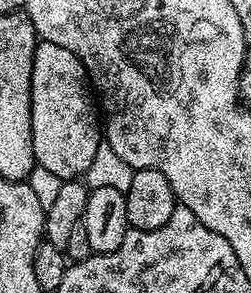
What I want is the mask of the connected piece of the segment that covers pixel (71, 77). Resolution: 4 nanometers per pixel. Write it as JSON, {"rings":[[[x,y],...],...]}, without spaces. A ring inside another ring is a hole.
{"rings":[[[46,40],[39,41],[31,69],[31,138],[37,165],[49,169],[63,181],[83,177],[97,155],[98,147],[102,145],[100,116],[94,108],[96,109],[96,104],[90,91],[87,70],[80,62],[80,58],[58,44],[51,44]]]}

